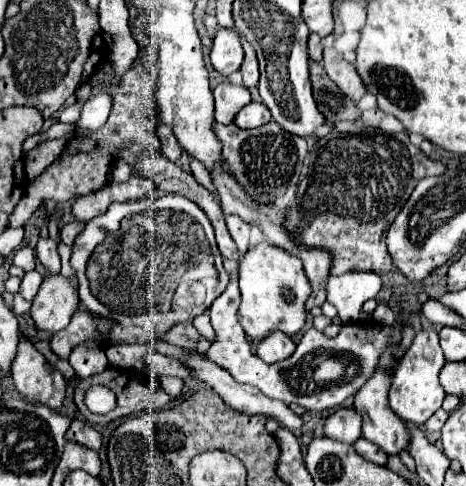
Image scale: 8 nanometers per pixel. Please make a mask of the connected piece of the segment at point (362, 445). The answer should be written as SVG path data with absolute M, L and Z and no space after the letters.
M361 438L361 440L355 444L355 450L357 450L365 460L369 460L369 462L373 462L373 464L381 464L381 466L387 464L389 454L383 452L379 446L371 444L371 442L365 440L365 438Z

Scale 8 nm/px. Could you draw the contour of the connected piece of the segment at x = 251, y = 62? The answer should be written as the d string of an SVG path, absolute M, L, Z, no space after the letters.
M249 42L243 44L243 50L245 50L245 60L243 60L243 66L241 66L241 74L243 74L243 84L247 88L253 88L257 86L259 82L259 66L257 66L257 56L255 56L255 50L251 48Z

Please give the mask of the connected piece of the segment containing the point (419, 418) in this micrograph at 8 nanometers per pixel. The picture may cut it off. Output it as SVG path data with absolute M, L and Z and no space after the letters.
M433 328L417 332L413 344L403 354L403 360L399 362L399 366L395 368L393 384L389 390L391 410L409 424L415 424L415 426L425 424L441 408L443 398L447 396L443 386L439 384L439 372L443 364L445 364L445 356L439 346L439 334Z

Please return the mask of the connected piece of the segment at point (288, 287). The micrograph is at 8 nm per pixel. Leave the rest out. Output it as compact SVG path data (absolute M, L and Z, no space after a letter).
M261 242L239 260L239 288L241 306L237 318L251 340L261 340L257 356L267 364L289 358L297 348L297 344L289 336L303 330L307 320L305 302L311 294L311 284L303 272L301 260L285 250Z

